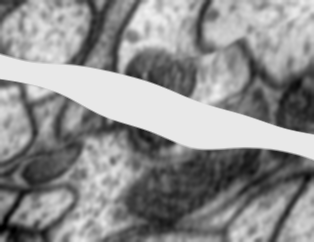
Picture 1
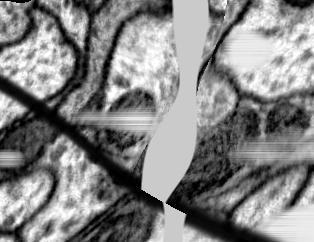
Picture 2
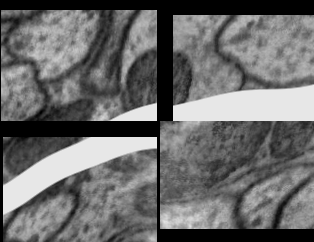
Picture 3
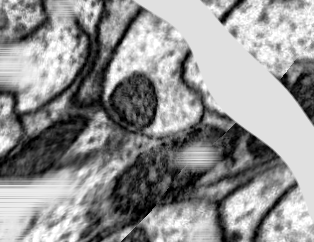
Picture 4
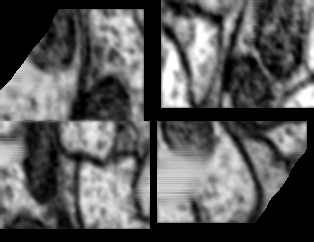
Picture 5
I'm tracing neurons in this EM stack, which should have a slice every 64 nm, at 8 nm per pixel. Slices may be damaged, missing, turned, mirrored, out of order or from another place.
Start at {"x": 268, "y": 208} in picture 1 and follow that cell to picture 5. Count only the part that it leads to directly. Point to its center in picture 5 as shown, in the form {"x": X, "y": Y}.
{"x": 197, "y": 35}

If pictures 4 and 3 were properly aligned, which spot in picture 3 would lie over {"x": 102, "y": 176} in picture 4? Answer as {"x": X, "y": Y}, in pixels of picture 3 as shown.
{"x": 124, "y": 185}

